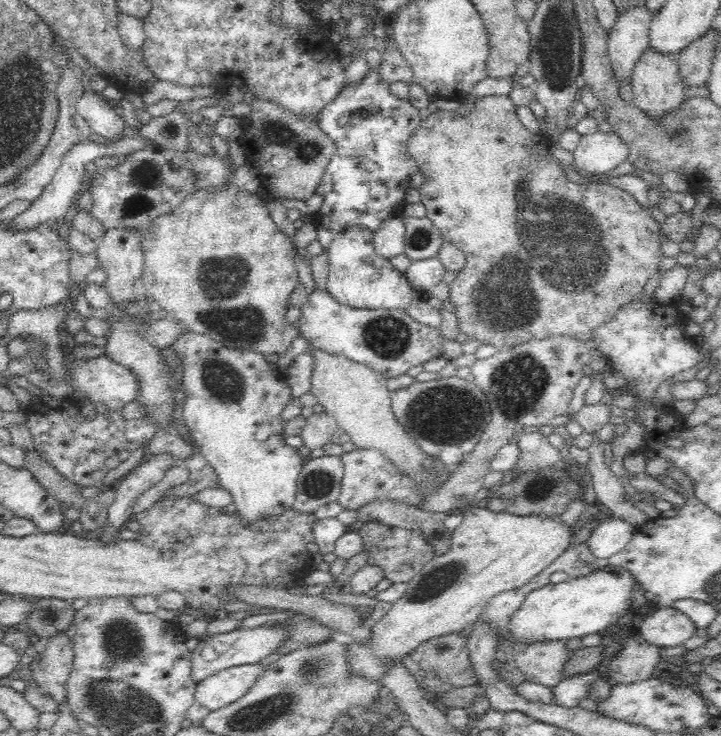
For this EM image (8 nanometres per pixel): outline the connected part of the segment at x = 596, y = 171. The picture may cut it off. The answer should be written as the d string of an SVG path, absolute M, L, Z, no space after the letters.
M592 132L581 137L573 152L573 166L582 175L600 177L630 161L634 149L614 132Z

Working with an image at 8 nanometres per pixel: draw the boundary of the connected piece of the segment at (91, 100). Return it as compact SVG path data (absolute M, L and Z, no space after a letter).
M84 92L76 104L77 113L84 117L91 131L109 143L122 138L124 130L128 128L124 120L114 108L114 104L105 100L96 92Z

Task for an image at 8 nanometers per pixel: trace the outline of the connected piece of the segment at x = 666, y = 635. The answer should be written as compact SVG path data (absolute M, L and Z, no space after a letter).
M656 608L654 614L635 620L635 627L643 640L668 648L683 645L696 632L696 625L686 613L672 608Z

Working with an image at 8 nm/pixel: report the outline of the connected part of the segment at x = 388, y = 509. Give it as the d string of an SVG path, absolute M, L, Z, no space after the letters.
M374 500L358 508L358 525L378 522L388 527L416 530L430 541L436 556L444 554L450 546L452 532L445 528L446 513L429 512L419 505L392 500Z

